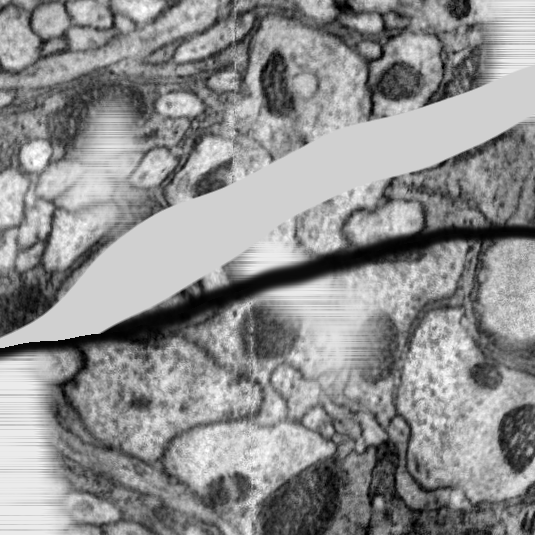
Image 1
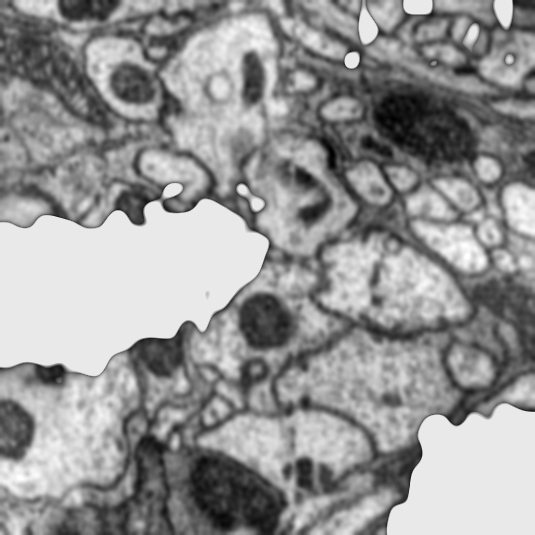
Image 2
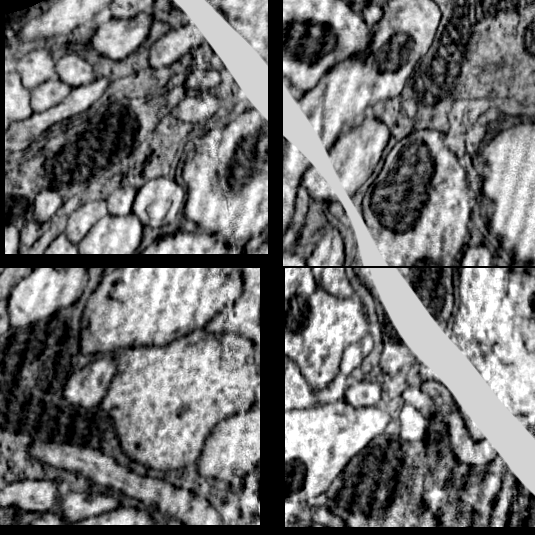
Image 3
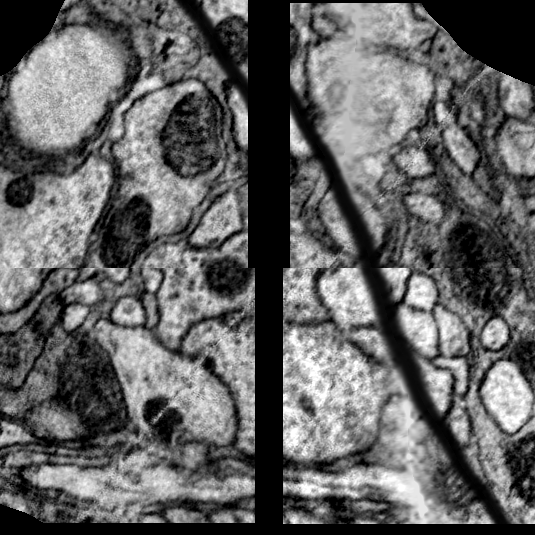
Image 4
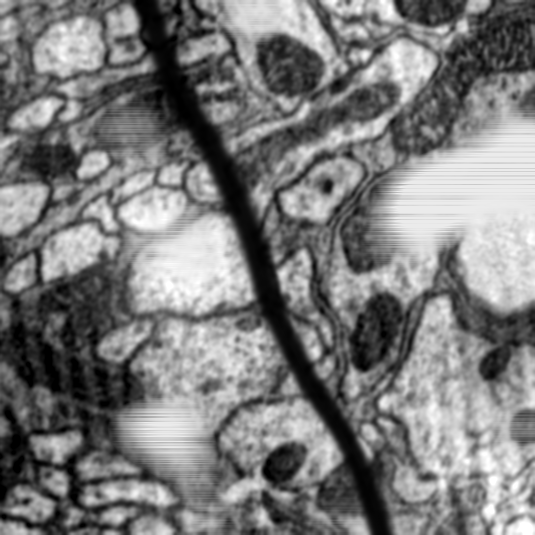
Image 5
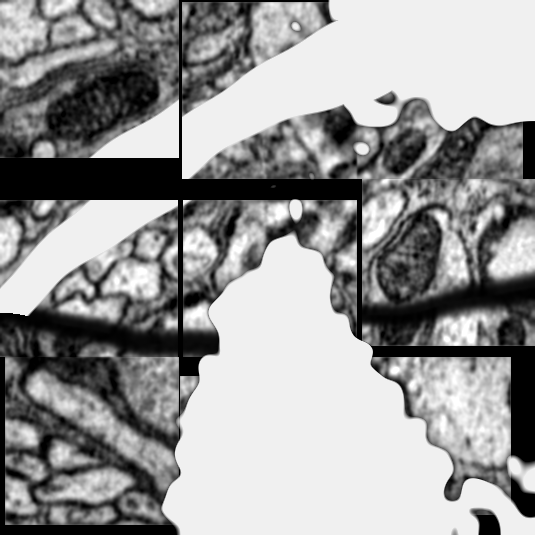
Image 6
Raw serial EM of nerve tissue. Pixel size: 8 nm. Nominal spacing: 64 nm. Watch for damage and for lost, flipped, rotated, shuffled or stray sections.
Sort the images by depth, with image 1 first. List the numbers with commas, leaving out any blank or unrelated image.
1, 2, 4, 6, 3, 5

